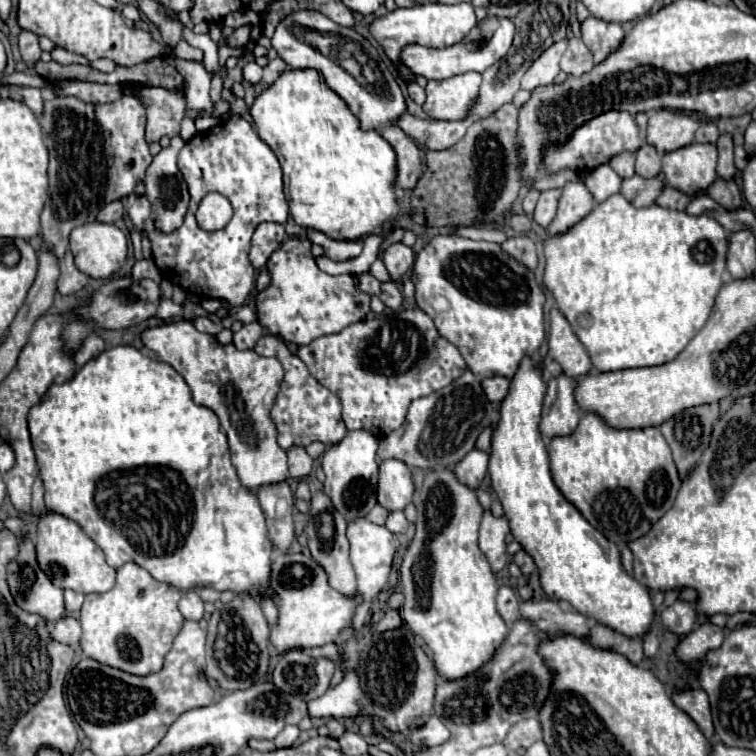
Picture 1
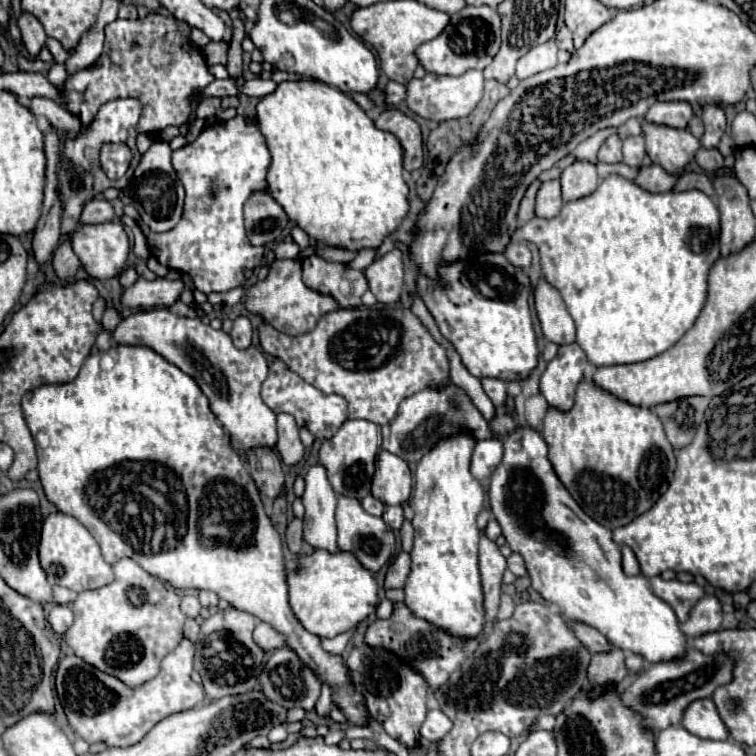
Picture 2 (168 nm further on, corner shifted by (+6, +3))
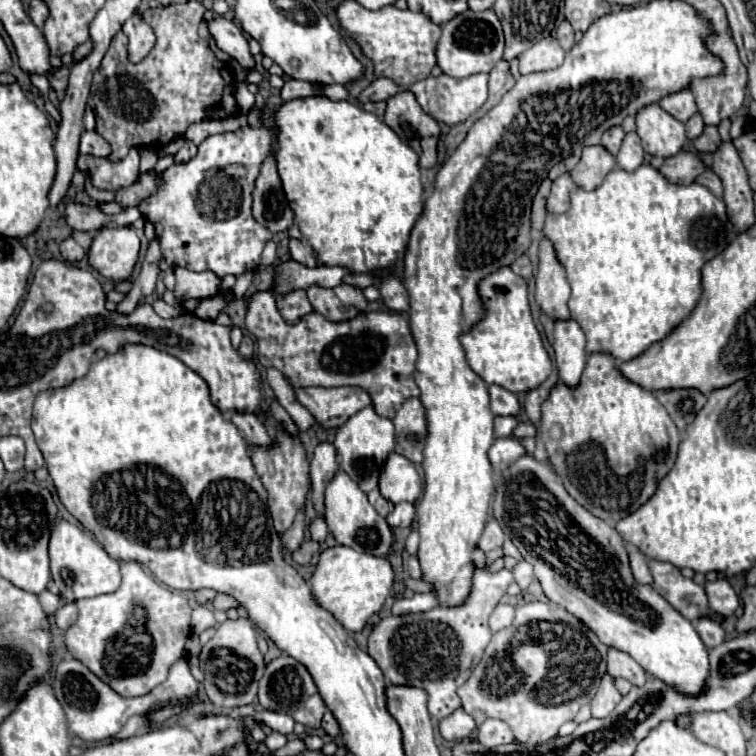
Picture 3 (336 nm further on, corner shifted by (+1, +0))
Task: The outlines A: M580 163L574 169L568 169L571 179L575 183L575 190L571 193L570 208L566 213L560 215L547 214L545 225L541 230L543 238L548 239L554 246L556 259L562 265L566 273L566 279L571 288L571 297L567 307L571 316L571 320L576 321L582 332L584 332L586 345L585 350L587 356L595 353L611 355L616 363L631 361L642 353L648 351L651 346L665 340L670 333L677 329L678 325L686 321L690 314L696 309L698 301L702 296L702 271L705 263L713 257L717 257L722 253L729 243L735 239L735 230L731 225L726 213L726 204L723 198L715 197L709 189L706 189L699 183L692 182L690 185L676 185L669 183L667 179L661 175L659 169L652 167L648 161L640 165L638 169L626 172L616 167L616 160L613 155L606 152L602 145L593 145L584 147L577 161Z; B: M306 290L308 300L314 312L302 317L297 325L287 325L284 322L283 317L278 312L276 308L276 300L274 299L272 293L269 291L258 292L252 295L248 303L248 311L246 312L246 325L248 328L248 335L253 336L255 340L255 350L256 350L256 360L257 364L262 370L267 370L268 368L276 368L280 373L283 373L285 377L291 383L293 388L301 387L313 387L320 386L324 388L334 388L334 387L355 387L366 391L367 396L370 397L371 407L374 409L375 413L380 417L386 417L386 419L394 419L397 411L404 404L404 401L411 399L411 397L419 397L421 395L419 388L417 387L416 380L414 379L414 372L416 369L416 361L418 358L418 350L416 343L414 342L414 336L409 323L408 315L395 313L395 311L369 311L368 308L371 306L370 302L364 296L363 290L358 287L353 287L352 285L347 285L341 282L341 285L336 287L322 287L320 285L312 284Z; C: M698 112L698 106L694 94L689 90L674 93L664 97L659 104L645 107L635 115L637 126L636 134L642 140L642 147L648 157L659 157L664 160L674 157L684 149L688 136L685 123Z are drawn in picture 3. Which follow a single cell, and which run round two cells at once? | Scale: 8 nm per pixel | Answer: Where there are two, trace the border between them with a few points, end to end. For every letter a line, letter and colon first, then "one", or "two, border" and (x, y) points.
A: two, border (616, 167), (603, 178), (603, 181), (596, 188), (590, 190), (575, 188)
B: two, border (367, 311), (359, 312), (345, 320), (336, 321), (329, 320), (319, 312), (314, 312)
C: two, border (659, 103), (662, 109), (684, 123)

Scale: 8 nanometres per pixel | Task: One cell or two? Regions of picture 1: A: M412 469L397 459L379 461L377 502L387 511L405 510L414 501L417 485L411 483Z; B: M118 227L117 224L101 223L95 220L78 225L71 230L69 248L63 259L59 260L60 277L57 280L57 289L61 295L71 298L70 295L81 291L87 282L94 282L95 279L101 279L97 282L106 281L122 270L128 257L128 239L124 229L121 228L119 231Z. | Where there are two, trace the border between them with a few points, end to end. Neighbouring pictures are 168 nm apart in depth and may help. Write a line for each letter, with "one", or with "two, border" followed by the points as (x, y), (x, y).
A: one
B: two, border (68, 250), (73, 256), (74, 264), (91, 280)

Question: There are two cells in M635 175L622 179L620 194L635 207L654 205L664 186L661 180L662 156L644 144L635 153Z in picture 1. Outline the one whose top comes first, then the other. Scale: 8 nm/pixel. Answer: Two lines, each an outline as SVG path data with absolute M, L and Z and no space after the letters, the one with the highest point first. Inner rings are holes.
M644 144L635 153L635 174L639 177L651 179L661 177L662 156L657 153L654 147Z
M635 174L633 177L622 179L620 194L627 198L631 205L642 208L654 205L662 189L664 186L661 177L647 179Z

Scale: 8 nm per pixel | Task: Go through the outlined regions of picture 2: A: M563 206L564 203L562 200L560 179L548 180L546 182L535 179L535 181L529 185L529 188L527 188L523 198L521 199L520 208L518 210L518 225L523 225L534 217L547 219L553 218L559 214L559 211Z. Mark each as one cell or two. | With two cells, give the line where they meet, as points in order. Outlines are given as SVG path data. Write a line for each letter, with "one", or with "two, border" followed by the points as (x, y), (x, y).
A: two, border (542, 182), (535, 194), (534, 213), (536, 216)

